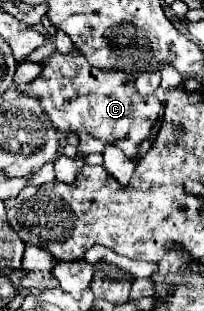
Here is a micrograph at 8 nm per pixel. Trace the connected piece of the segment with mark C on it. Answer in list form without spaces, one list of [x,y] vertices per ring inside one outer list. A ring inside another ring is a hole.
[[[53,53],[47,59],[41,61],[43,63],[43,71],[39,73],[39,77],[33,83],[27,85],[19,85],[19,93],[23,97],[33,97],[41,103],[43,111],[49,115],[52,124],[55,125],[57,133],[63,135],[71,135],[75,133],[79,137],[79,151],[83,151],[83,155],[89,153],[101,153],[103,147],[107,145],[117,145],[123,147],[123,153],[135,153],[135,157],[131,157],[135,163],[139,163],[139,145],[149,139],[149,133],[161,117],[163,112],[163,104],[155,97],[141,97],[135,91],[135,77],[127,75],[127,73],[115,73],[115,71],[99,71],[95,67],[91,67],[87,63],[87,59],[81,53],[73,53],[73,55],[61,55],[61,53]]]

